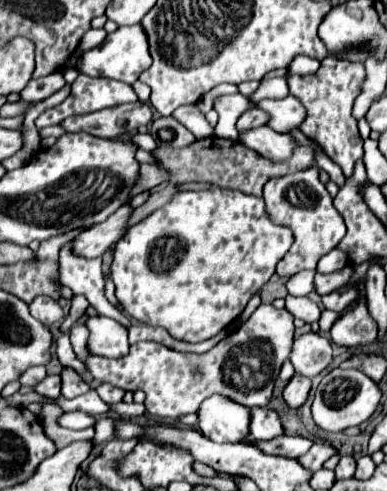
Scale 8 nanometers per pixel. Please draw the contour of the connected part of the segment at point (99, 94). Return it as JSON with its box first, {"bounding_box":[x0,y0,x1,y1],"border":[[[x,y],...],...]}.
{"bounding_box":[35,76,138,130],"border":[[[90,76],[76,78],[71,84],[70,96],[61,104],[40,114],[35,125],[40,130],[52,124],[60,124],[70,114],[88,114],[102,108],[120,106],[126,102],[138,102],[138,96],[134,94],[132,86],[124,82]]]}

